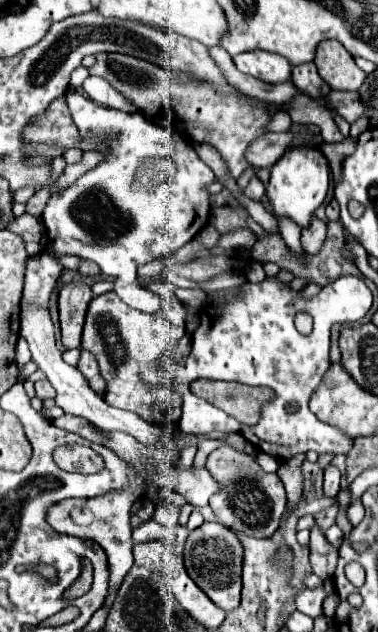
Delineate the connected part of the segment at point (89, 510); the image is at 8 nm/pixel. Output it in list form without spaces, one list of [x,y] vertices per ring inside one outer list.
[[[113,492],[105,494],[101,498],[91,498],[91,500],[65,500],[49,508],[47,512],[47,522],[61,534],[71,534],[79,538],[89,538],[95,540],[105,552],[109,560],[109,594],[113,594],[129,568],[133,566],[133,540],[131,540],[131,506],[135,502],[135,494],[129,492]]]

